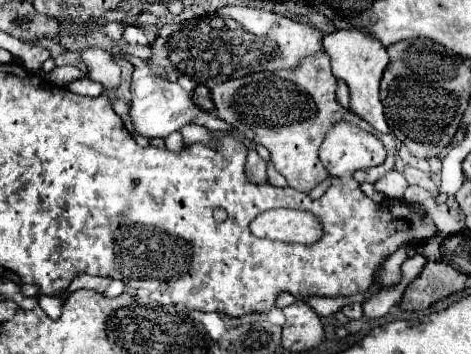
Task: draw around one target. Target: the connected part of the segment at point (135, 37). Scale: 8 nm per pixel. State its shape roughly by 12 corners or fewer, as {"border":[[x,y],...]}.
{"border":[[123,23],[127,45],[149,45],[151,41],[141,27]]}

